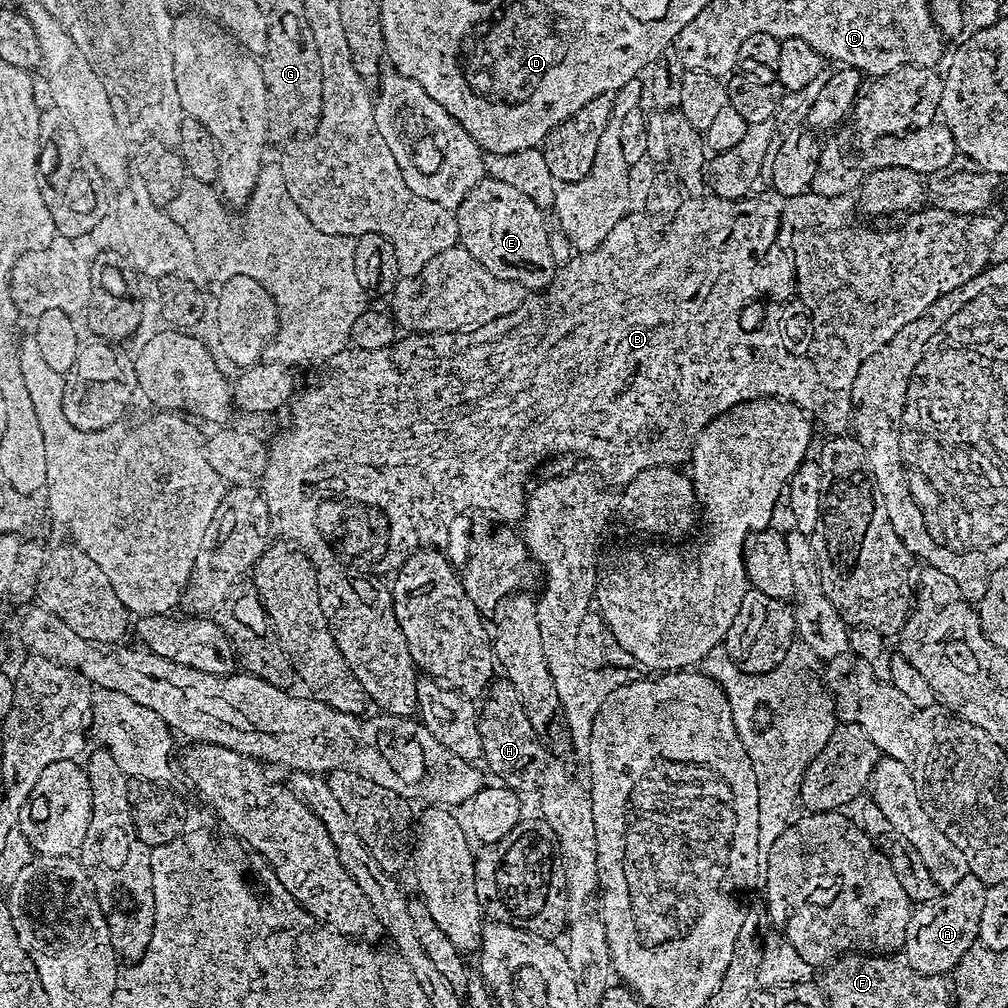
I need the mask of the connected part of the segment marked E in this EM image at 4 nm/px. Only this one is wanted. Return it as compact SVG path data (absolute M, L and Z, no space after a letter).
M491 178L480 181L454 210L460 239L458 244L499 279L516 282L529 293L539 294L556 277L558 263L552 257L545 213L530 198Z

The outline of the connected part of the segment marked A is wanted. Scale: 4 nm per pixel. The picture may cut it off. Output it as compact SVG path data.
M969 874L936 894L940 896L913 907L902 949L903 959L911 968L927 976L944 976L956 969L963 955L978 944L978 922L982 918L987 889L988 885Z

